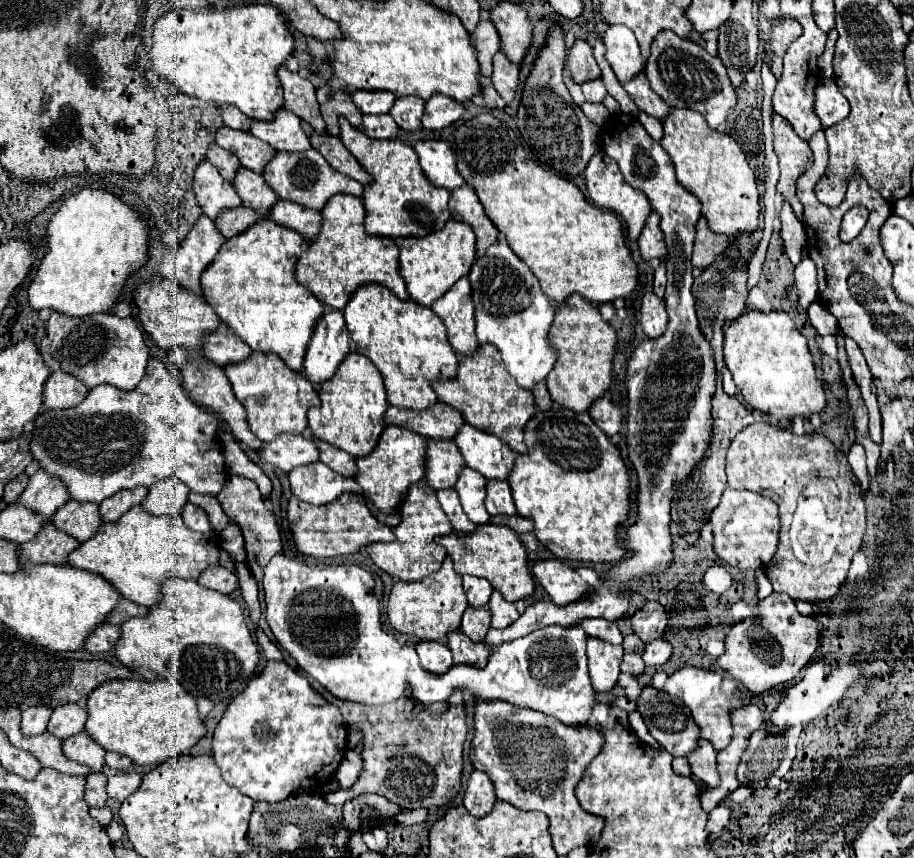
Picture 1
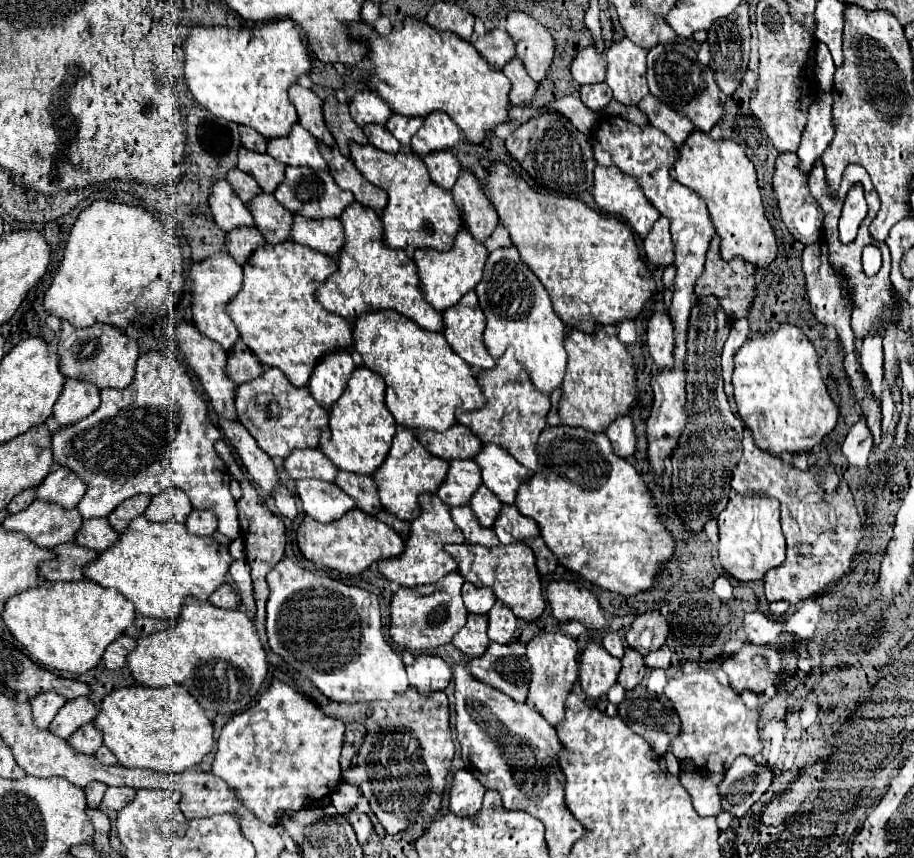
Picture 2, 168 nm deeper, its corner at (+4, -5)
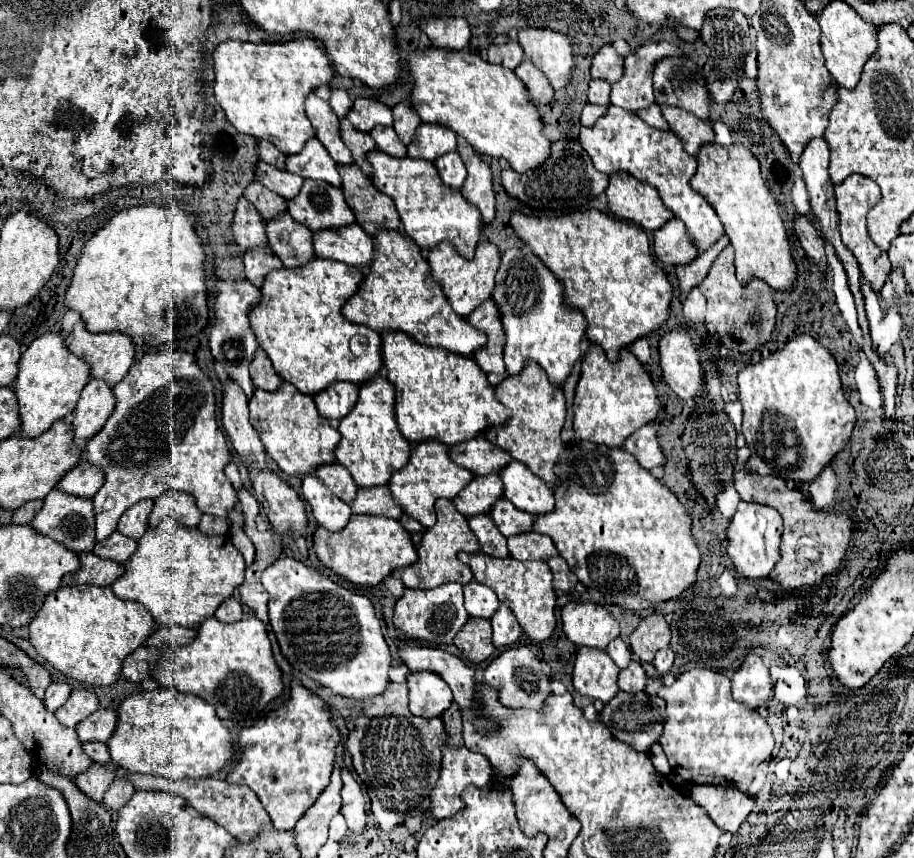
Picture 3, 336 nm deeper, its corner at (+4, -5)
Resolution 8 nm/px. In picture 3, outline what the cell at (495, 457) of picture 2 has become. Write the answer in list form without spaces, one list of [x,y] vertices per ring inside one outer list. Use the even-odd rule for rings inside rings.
[[[510,462],[500,478],[506,488],[506,498],[520,510],[530,514],[548,514],[554,510],[554,488],[532,474],[522,462]]]

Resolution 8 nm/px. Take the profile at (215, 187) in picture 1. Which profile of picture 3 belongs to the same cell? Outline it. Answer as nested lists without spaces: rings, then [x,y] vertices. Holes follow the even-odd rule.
[[[240,198],[234,214],[234,238],[244,250],[252,250],[256,246],[268,246],[266,238],[266,222],[260,218],[256,208],[246,200]]]

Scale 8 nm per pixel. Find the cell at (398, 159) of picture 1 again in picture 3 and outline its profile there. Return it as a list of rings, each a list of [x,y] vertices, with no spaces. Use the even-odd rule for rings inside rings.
[[[380,150],[368,154],[368,160],[374,168],[372,182],[374,186],[390,196],[398,208],[404,232],[420,246],[420,248],[434,248],[438,242],[448,240],[456,246],[456,250],[472,260],[474,250],[482,238],[484,222],[476,206],[468,204],[466,198],[458,188],[444,186],[434,162],[428,160],[412,160],[412,158],[394,158]]]

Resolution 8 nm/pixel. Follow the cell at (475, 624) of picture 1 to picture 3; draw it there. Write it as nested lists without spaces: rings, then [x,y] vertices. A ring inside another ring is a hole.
[[[470,618],[464,628],[456,634],[454,638],[454,646],[458,650],[462,650],[464,658],[480,664],[484,660],[488,660],[494,654],[494,644],[492,644],[492,626],[490,620],[482,620],[482,618]]]

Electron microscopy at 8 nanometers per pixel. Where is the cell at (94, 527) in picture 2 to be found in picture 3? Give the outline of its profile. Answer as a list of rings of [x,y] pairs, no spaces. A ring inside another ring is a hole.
[[[112,534],[112,538],[108,538],[108,542],[96,542],[94,550],[100,558],[108,558],[120,564],[126,564],[130,560],[130,556],[136,552],[136,544],[138,540],[126,538],[124,534]]]

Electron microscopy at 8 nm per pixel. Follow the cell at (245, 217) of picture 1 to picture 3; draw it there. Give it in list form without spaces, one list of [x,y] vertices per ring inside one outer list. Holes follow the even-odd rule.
[[[258,246],[256,250],[248,250],[244,256],[244,272],[246,278],[256,286],[262,288],[266,274],[272,270],[280,270],[284,264],[280,258],[268,248],[268,246]]]

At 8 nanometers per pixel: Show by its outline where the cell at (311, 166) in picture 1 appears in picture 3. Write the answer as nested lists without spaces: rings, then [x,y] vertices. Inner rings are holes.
[[[304,180],[300,194],[288,200],[290,216],[312,232],[350,226],[356,222],[344,194],[334,186],[316,180]],[[326,186],[326,188],[324,188]]]

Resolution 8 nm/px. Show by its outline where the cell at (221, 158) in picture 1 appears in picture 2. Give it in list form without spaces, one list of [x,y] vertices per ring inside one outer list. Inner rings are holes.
[[[238,168],[228,170],[226,180],[230,182],[232,190],[240,196],[240,200],[242,200],[242,202],[250,202],[250,200],[252,200],[252,196],[260,194],[260,186],[256,184],[256,180],[254,180],[250,174],[244,174],[244,172],[242,172],[242,170],[238,170]]]

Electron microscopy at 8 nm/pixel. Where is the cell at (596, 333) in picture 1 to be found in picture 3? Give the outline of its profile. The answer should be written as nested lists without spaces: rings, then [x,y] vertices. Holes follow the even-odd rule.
[[[590,346],[590,352],[582,360],[582,376],[576,386],[574,396],[574,430],[582,440],[590,440],[594,444],[606,444],[608,448],[622,448],[624,442],[640,428],[656,420],[660,412],[660,400],[656,396],[656,388],[644,370],[644,366],[638,362],[638,358],[630,350],[622,350],[620,362],[610,362],[600,350],[600,346]]]

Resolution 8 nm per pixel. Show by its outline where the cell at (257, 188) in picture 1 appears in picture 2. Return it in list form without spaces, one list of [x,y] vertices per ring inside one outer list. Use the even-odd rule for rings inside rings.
[[[260,192],[246,206],[254,218],[254,226],[262,232],[268,244],[276,244],[290,238],[288,226],[292,222],[292,212],[280,206],[276,198],[272,198],[272,194]]]

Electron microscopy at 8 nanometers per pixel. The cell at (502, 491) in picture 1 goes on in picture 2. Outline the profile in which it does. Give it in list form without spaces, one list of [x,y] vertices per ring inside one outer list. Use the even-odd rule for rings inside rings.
[[[502,504],[502,510],[494,522],[494,532],[500,544],[512,544],[540,534],[536,522],[528,516],[522,516],[514,504]]]

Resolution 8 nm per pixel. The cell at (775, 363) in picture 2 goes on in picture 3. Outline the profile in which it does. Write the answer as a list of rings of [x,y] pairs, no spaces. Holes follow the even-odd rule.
[[[808,334],[792,338],[784,346],[784,350],[762,358],[756,366],[742,368],[738,374],[738,386],[738,398],[744,406],[742,434],[746,438],[746,446],[750,448],[750,472],[778,476],[782,480],[794,480],[796,484],[808,484],[832,464],[834,456],[846,446],[852,436],[856,414],[844,398],[842,382],[838,376],[838,364],[832,358],[830,350],[818,344]]]

